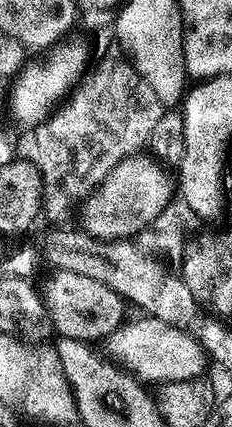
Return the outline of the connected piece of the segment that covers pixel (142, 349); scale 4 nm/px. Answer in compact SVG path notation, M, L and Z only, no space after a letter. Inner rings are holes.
M137 317L141 318L135 319L134 322L122 321L121 326L108 334L103 342L106 352L110 354L108 357L122 371L128 372L145 384L189 380L202 377L206 373L204 371L205 362L207 363L205 349L188 332L175 328L171 324L163 324L163 320L158 318Z

